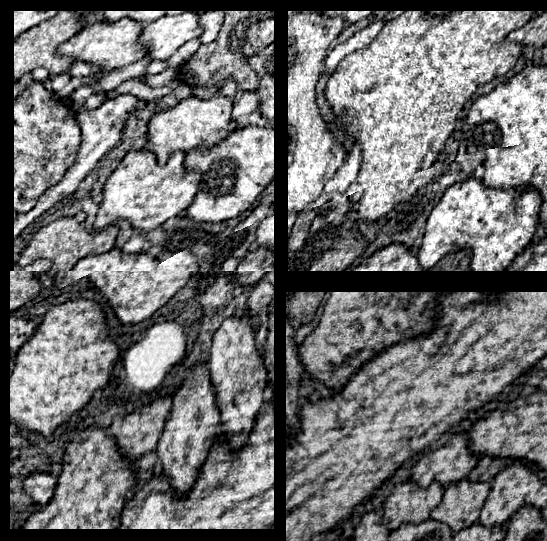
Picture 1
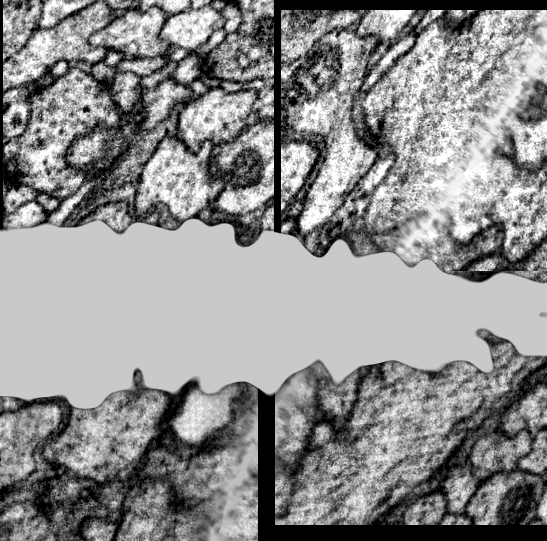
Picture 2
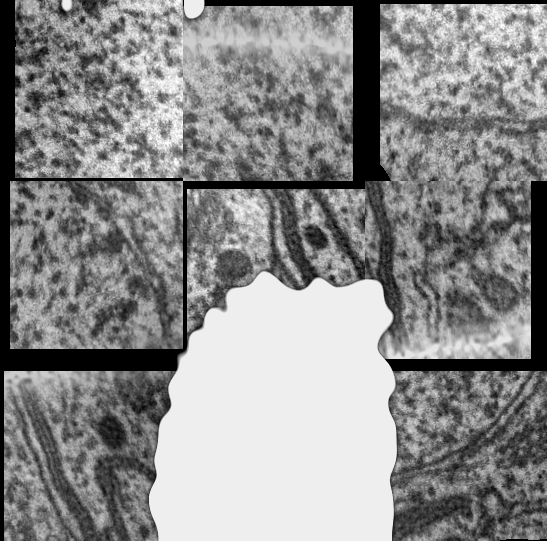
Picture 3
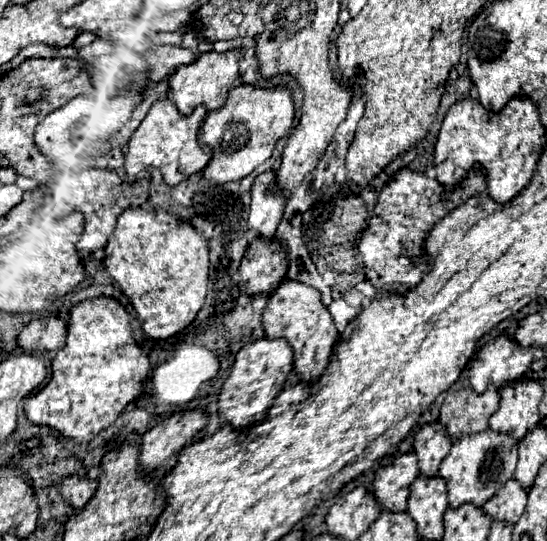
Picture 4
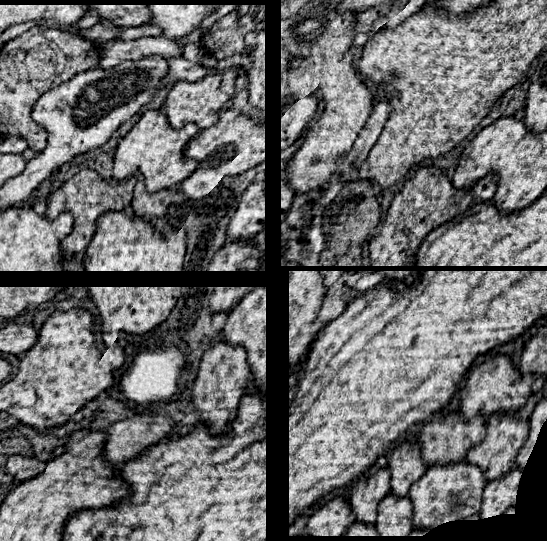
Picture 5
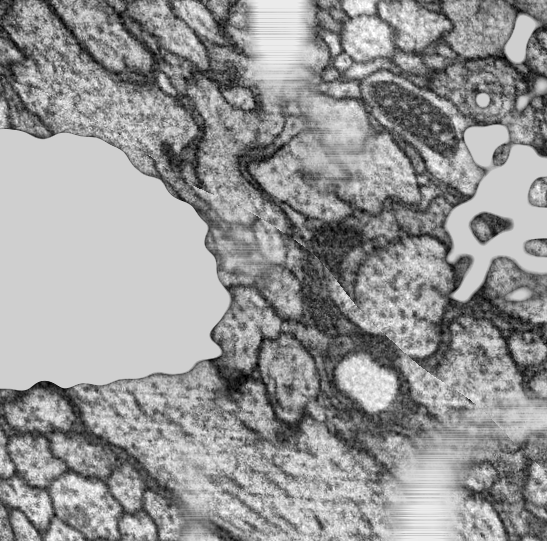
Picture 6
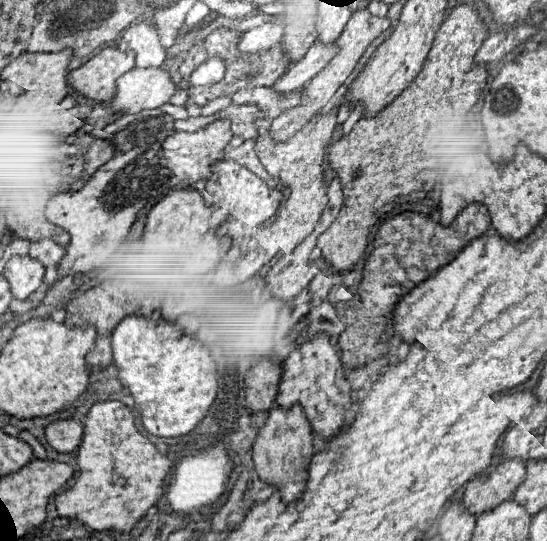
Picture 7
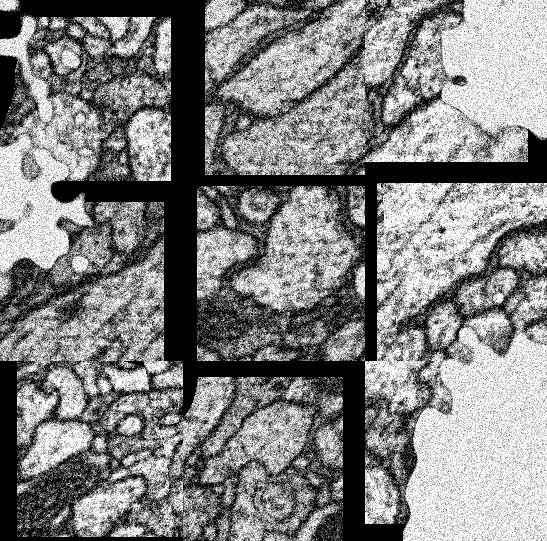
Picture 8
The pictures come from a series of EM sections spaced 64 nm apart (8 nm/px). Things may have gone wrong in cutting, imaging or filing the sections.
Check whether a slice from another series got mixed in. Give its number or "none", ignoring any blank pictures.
3

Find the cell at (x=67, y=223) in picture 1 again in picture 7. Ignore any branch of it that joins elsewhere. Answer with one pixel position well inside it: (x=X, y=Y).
(x=104, y=308)

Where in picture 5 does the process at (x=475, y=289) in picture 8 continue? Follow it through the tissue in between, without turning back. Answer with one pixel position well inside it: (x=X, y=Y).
(x=448, y=440)

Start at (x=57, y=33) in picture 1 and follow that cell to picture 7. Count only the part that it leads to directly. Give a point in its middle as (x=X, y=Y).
(x=34, y=84)

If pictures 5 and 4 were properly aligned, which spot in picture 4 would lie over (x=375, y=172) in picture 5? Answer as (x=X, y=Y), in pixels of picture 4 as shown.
(x=347, y=180)

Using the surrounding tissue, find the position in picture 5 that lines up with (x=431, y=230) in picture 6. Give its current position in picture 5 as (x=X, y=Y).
(x=100, y=205)

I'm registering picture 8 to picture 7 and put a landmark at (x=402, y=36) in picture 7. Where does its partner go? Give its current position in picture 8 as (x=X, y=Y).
(x=325, y=35)

